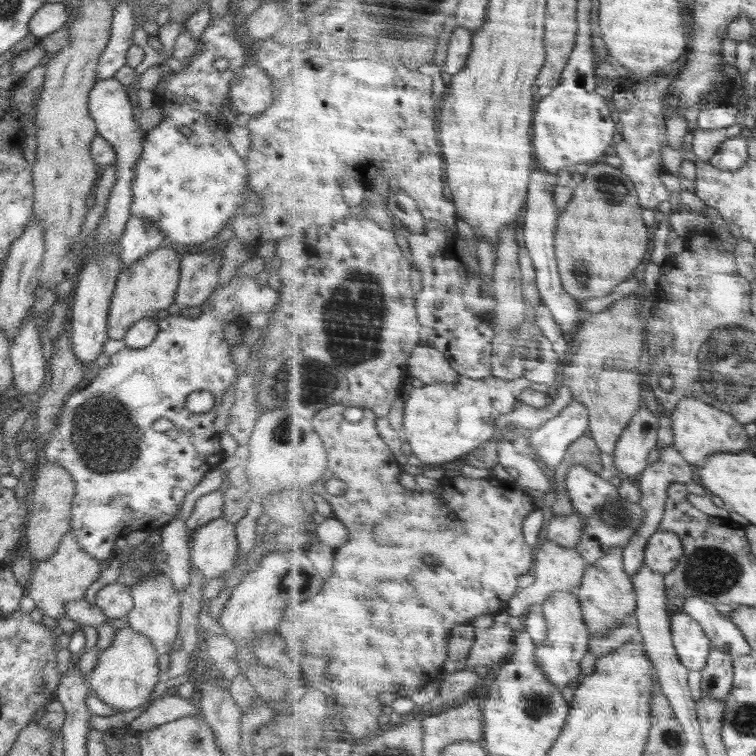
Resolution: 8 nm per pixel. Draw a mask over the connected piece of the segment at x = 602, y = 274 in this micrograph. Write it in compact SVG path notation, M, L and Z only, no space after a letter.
M603 161L591 164L584 182L575 187L573 199L559 218L558 262L566 290L579 301L610 296L646 260L650 250L650 232L638 194L636 183L621 167L604 164Z

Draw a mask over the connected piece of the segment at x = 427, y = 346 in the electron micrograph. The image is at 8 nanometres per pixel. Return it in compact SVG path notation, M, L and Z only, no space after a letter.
M428 341L421 342L416 348L411 358L409 375L420 379L426 385L456 384L461 379L459 370L452 366L450 358Z

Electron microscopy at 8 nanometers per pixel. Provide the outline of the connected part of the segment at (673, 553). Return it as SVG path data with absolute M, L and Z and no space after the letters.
M660 530L650 539L645 564L656 572L668 574L679 566L686 551L679 534Z

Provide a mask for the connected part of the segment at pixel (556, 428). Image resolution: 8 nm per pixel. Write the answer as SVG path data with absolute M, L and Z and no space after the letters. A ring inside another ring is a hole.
M574 398L556 418L544 424L541 430L530 434L531 453L537 457L537 460L545 462L549 472L553 474L564 462L570 446L590 432L590 426L591 416L588 407Z

